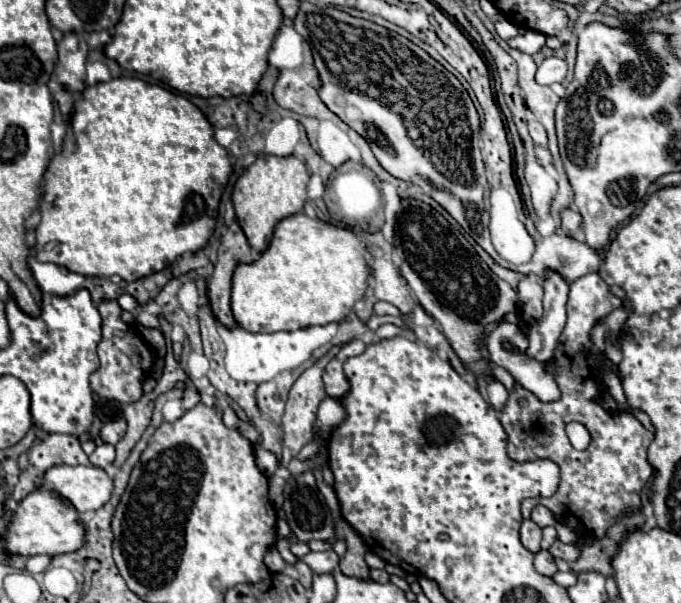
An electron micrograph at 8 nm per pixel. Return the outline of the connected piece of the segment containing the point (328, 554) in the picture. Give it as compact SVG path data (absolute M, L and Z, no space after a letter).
M328 549L328 551L320 551L320 553L310 551L304 557L304 561L316 575L322 575L322 573L332 573L332 569L338 565L340 557L332 549Z

